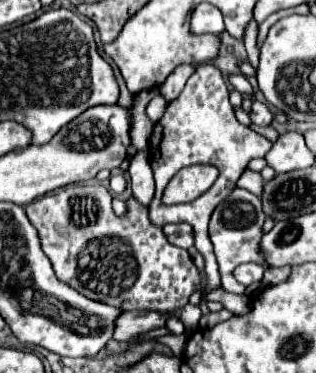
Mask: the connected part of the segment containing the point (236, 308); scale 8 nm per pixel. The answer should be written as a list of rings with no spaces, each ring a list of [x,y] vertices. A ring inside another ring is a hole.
[[[215,289],[207,295],[209,301],[219,301],[225,309],[229,309],[233,315],[243,315],[243,313],[249,313],[251,309],[251,299],[245,297],[245,295],[233,295],[233,293],[227,293],[223,289]]]

